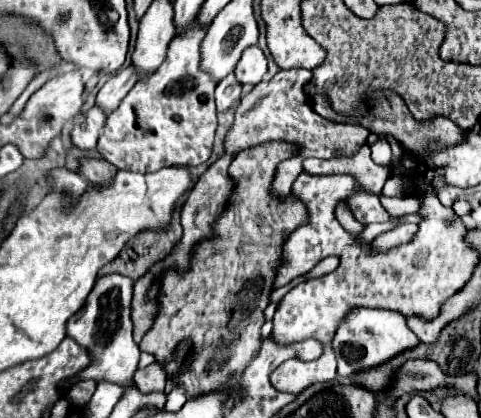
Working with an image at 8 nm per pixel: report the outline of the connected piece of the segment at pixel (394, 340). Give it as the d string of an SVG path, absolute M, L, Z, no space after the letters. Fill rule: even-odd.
M356 309L344 319L344 325L340 325L340 329L336 331L332 345L338 359L338 375L352 377L360 371L380 367L404 351L416 349L420 341L410 331L400 313L392 313L386 309Z

